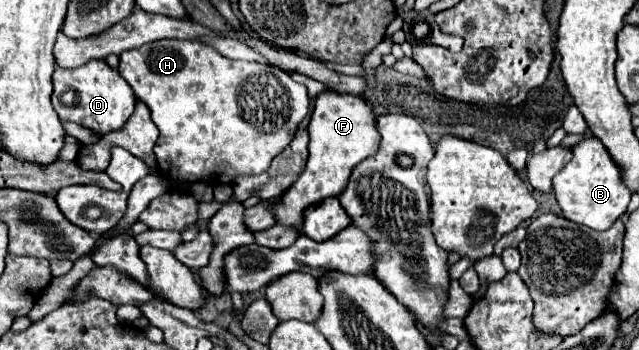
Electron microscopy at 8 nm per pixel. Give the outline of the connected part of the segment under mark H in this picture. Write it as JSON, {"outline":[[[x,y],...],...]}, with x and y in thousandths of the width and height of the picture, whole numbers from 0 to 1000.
{"outline":[[[243,114],[221,137],[196,143],[189,154],[186,211],[236,314],[236,337],[252,377],[243,417],[246,474],[252,503],[274,520],[324,520],[343,531],[365,526],[377,497],[412,497],[421,486],[424,457],[459,400],[468,349],[484,320],[484,269],[477,246],[459,234],[446,200],[352,166],[318,120]]]}

